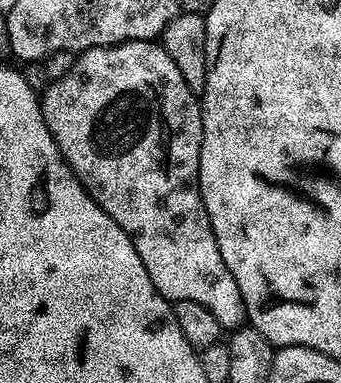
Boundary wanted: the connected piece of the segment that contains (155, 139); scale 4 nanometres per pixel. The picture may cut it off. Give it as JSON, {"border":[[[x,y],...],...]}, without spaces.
{"border":[[[156,41],[148,42],[121,42],[117,46],[100,46],[84,51],[78,57],[77,62],[72,68],[72,72],[67,76],[50,81],[48,89],[41,98],[41,111],[47,120],[47,128],[51,128],[51,136],[55,144],[60,148],[61,154],[65,157],[65,162],[73,170],[83,188],[127,232],[135,244],[135,252],[139,252],[139,260],[143,260],[143,268],[147,268],[147,276],[151,276],[151,284],[164,298],[168,298],[170,303],[179,300],[195,300],[195,304],[203,304],[207,312],[213,313],[215,320],[219,320],[222,331],[232,332],[238,326],[246,325],[245,305],[243,296],[239,296],[239,284],[235,284],[235,276],[223,264],[223,256],[219,256],[219,244],[215,240],[215,232],[211,228],[211,220],[205,211],[205,205],[201,199],[201,190],[197,186],[197,173],[199,172],[199,152],[201,151],[201,141],[203,140],[203,124],[201,123],[201,103],[198,95],[187,88],[183,81],[183,75],[179,68],[175,68],[175,60],[167,56],[165,47]]]}

